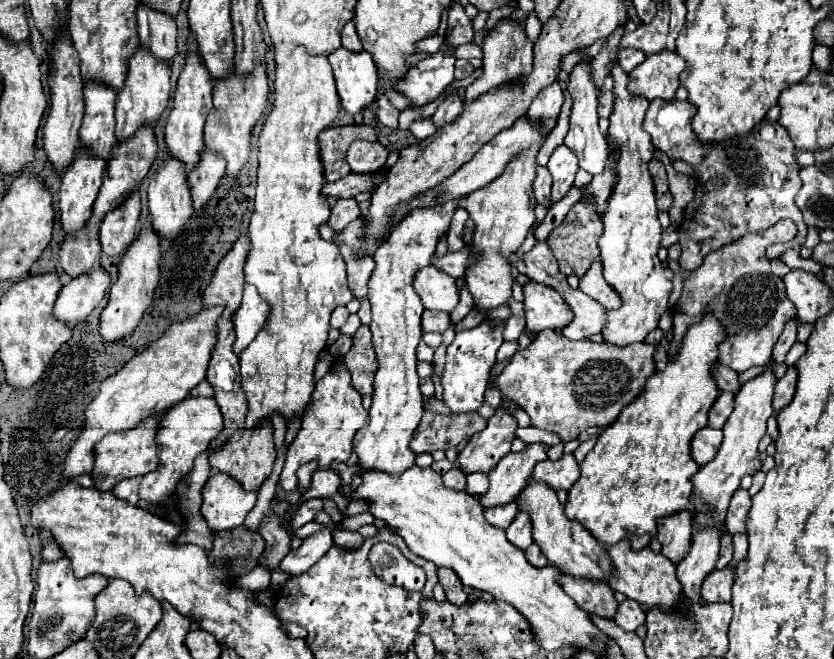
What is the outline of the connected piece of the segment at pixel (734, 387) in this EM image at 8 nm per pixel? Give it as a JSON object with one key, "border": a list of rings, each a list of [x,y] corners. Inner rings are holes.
{"border":[[[713,364],[711,368],[711,374],[713,374],[713,380],[717,382],[717,386],[721,390],[727,390],[727,392],[737,392],[739,390],[739,380],[737,380],[737,372],[723,366],[723,364]]]}

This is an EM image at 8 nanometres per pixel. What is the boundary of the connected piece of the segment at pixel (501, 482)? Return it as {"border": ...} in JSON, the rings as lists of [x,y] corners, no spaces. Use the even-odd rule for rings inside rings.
{"border":[[[541,442],[527,444],[521,452],[509,452],[499,460],[499,464],[489,472],[489,490],[481,496],[483,506],[497,506],[513,502],[515,496],[527,486],[535,462],[547,460],[547,446]]]}

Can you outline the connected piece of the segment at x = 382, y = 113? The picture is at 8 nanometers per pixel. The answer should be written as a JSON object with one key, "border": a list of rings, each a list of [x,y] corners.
{"border":[[[379,88],[379,94],[377,94],[377,110],[375,110],[375,116],[377,120],[383,124],[383,126],[389,126],[389,128],[397,128],[397,118],[399,118],[399,110],[393,108],[393,104],[383,96],[383,88]]]}

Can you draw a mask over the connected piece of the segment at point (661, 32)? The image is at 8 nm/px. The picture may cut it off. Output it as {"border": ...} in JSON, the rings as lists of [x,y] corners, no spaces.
{"border":[[[665,2],[665,4],[657,6],[657,14],[649,24],[639,26],[635,32],[623,34],[623,40],[619,46],[621,48],[629,48],[629,46],[639,48],[649,56],[649,54],[661,52],[665,48],[667,30],[669,30],[669,6]]]}

